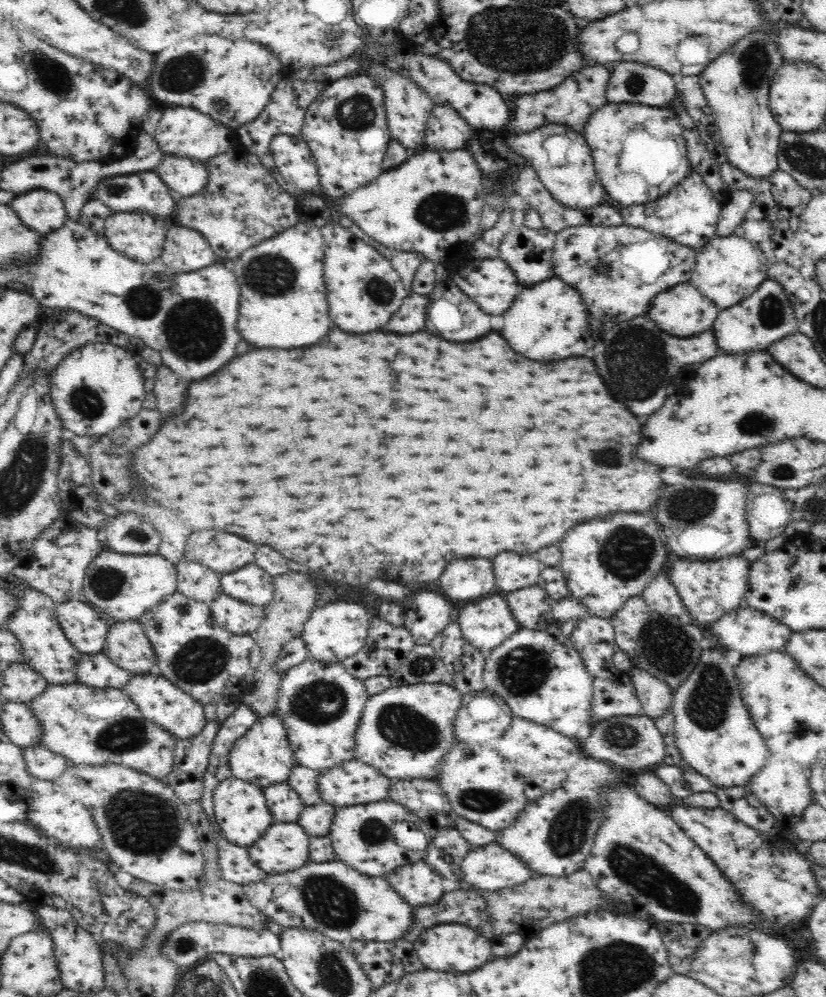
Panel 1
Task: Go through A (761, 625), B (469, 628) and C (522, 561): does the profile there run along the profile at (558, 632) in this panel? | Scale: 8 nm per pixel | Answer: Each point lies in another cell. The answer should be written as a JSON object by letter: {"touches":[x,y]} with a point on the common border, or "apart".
{"A":"apart","B":{"touches":[503,641]},"C":"apart"}

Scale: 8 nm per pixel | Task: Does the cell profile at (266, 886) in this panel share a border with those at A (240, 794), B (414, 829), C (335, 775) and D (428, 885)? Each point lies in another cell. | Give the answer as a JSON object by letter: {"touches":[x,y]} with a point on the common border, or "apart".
{"A":"apart","B":{"touches":[356,869]},"C":"apart","D":{"touches":[397,892]}}

